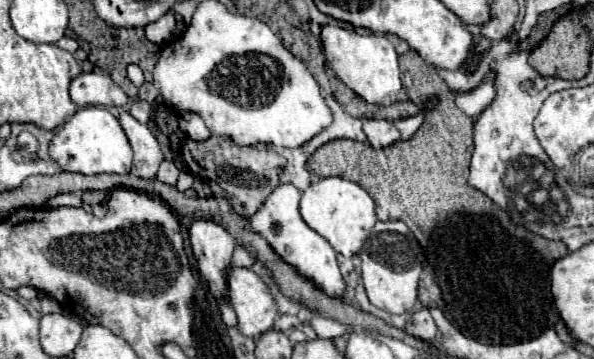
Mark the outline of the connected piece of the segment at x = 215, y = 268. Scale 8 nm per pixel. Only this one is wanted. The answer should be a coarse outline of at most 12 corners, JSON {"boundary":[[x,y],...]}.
{"boundary":[[197,220],[189,228],[193,256],[221,320],[237,324],[225,298],[233,236],[219,224]]}

